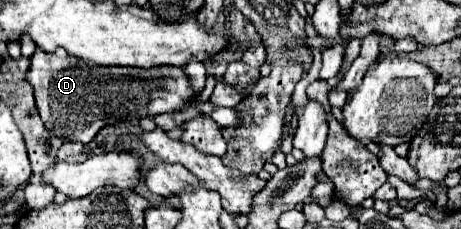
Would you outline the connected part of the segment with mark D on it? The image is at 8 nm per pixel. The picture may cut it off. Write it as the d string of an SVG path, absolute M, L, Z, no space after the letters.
M37 50L31 56L27 80L35 88L37 110L51 136L81 144L89 144L105 124L137 124L147 116L183 110L195 98L195 90L183 68L155 66L143 70L141 76L127 76L125 68L119 76L107 76L101 68L95 72L95 66L79 62L79 58L69 56L65 50L55 50L51 54Z

